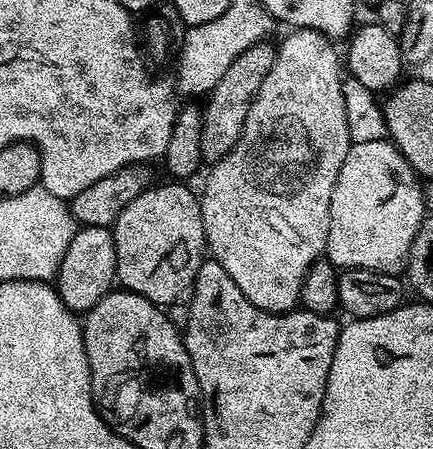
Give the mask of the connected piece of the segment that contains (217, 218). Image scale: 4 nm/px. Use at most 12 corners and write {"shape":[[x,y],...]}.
{"shape":[[287,33],[200,196],[207,251],[290,312],[353,143],[342,56]]}

